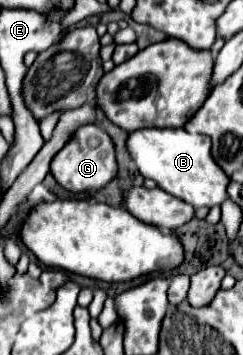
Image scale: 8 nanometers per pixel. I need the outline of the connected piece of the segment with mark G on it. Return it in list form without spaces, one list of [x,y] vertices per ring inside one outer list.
[[[96,124],[80,126],[72,138],[64,144],[60,152],[50,162],[50,172],[56,178],[60,186],[64,186],[68,192],[82,194],[82,192],[94,192],[102,186],[106,186],[112,178],[116,178],[116,156],[114,156],[114,144],[110,136]]]

